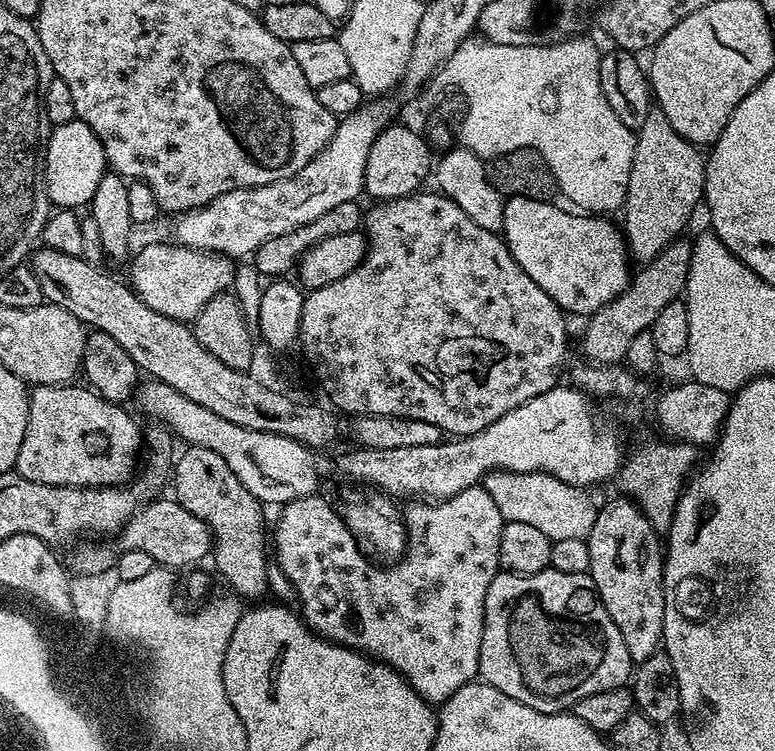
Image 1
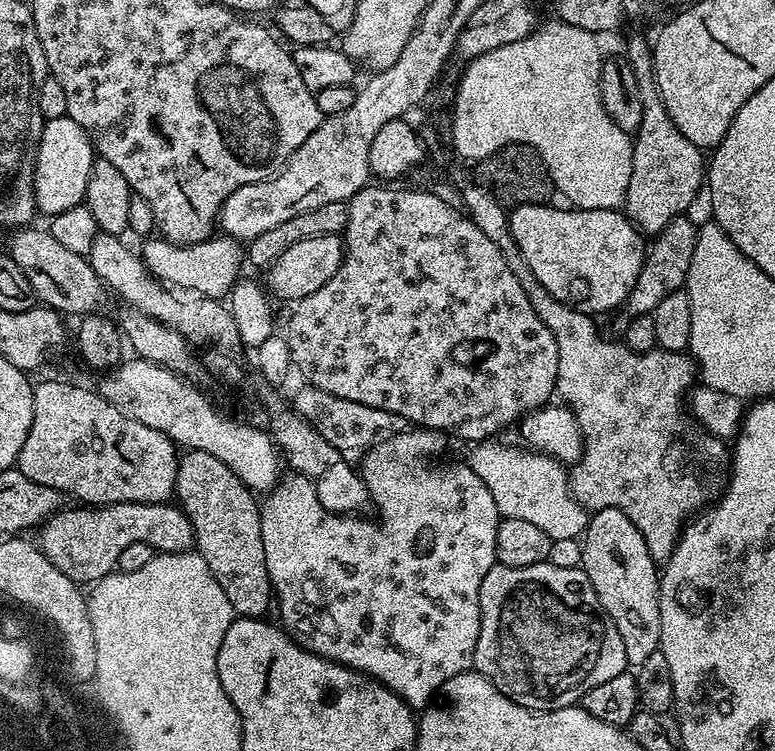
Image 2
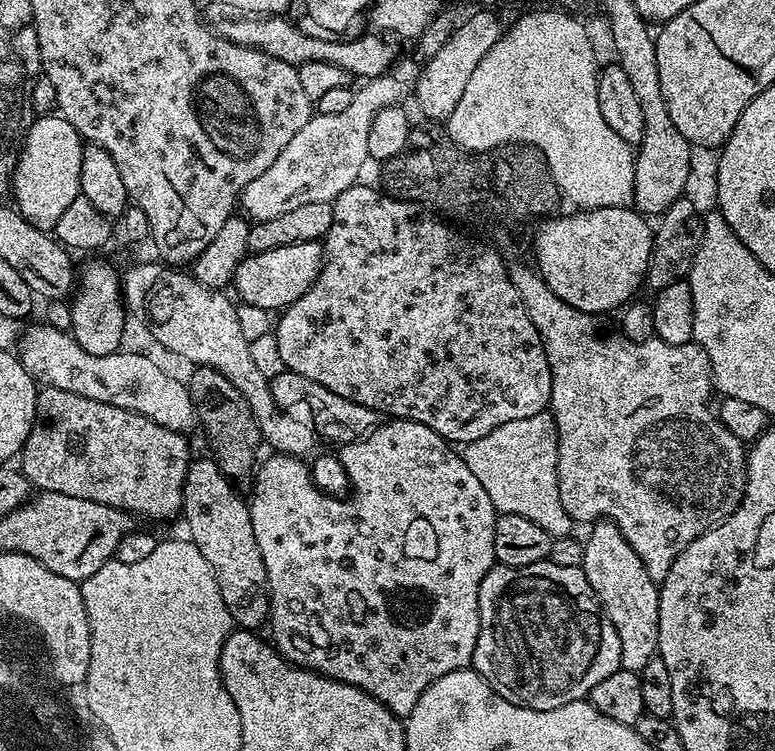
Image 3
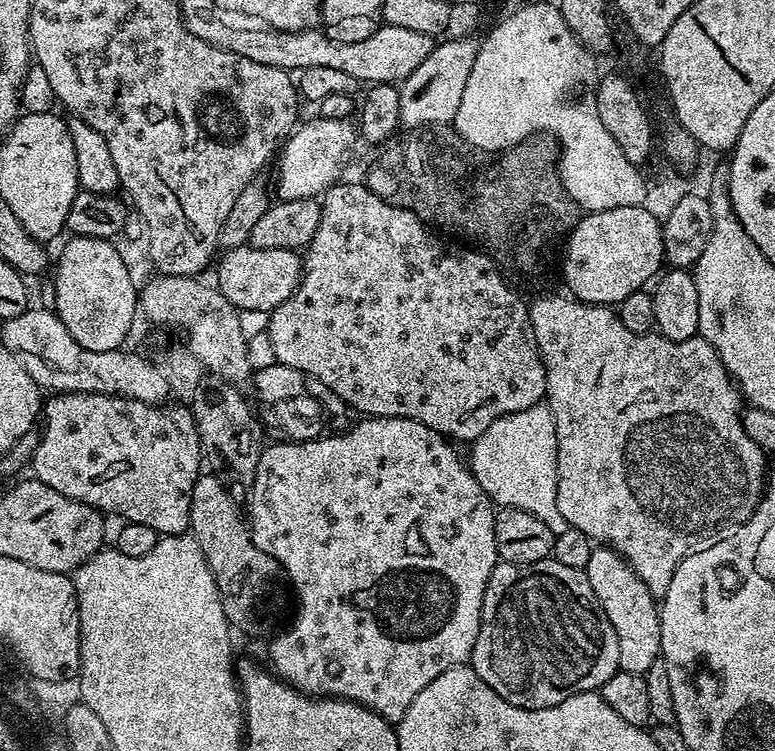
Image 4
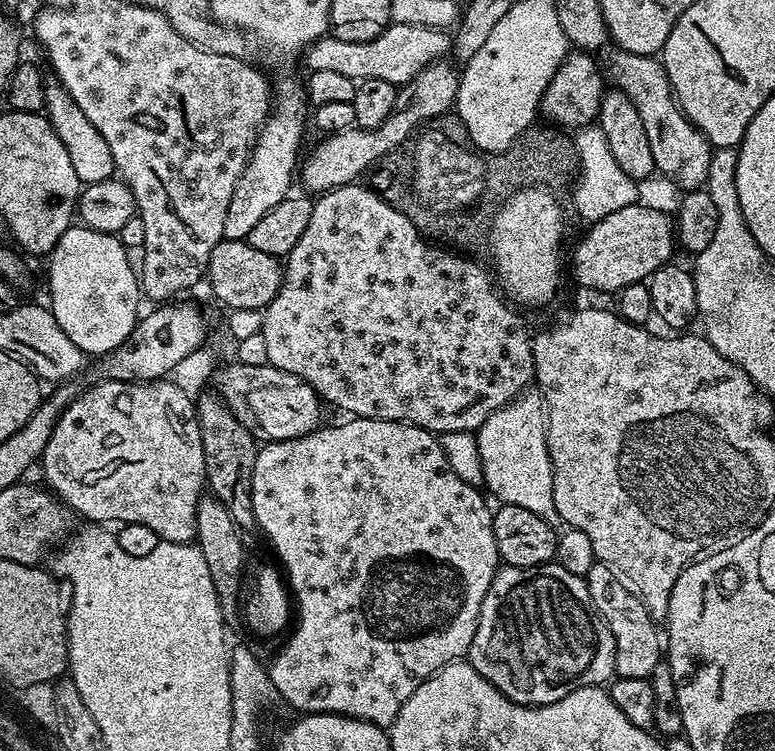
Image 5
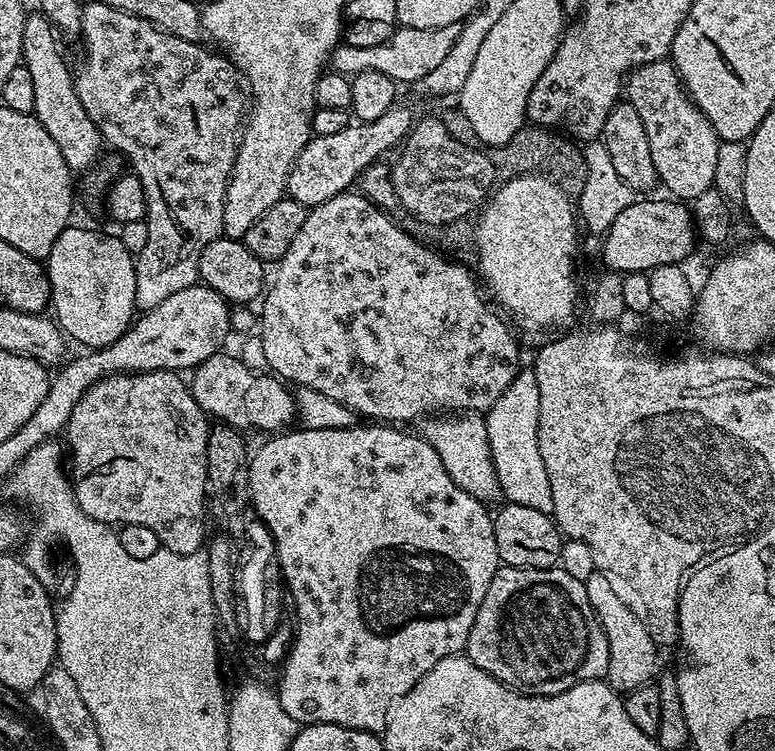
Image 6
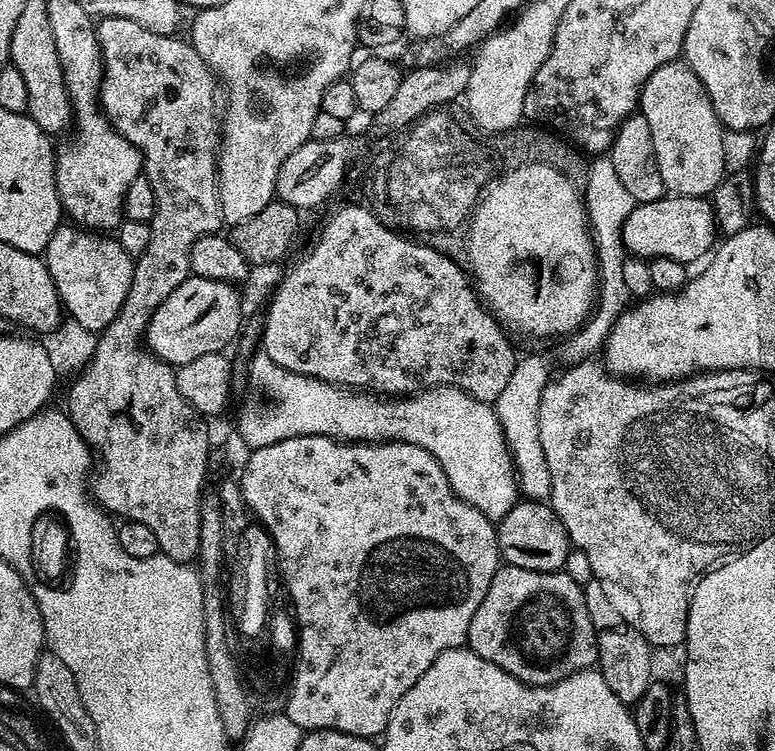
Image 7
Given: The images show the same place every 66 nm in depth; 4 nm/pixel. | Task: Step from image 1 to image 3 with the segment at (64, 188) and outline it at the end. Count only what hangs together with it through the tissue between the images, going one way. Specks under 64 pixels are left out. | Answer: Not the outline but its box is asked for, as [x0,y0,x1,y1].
[11,114,85,230]

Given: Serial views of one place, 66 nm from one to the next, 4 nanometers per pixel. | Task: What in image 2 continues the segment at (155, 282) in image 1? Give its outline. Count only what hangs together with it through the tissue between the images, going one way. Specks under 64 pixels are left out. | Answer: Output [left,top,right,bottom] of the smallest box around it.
[142,234,246,297]

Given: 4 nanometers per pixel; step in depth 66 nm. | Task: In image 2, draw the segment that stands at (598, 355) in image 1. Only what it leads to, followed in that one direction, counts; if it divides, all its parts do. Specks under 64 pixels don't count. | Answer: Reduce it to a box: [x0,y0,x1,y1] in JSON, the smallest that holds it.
[626,215,698,317]

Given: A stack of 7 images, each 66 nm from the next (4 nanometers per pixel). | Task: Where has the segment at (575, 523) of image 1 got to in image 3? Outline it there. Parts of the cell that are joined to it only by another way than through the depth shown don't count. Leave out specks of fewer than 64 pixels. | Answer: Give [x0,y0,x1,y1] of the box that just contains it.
[462,411,574,538]

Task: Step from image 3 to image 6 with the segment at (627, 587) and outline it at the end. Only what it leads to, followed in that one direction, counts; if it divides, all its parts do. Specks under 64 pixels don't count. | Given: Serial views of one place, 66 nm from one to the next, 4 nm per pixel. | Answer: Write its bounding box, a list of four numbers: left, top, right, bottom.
[584,572,658,694]

